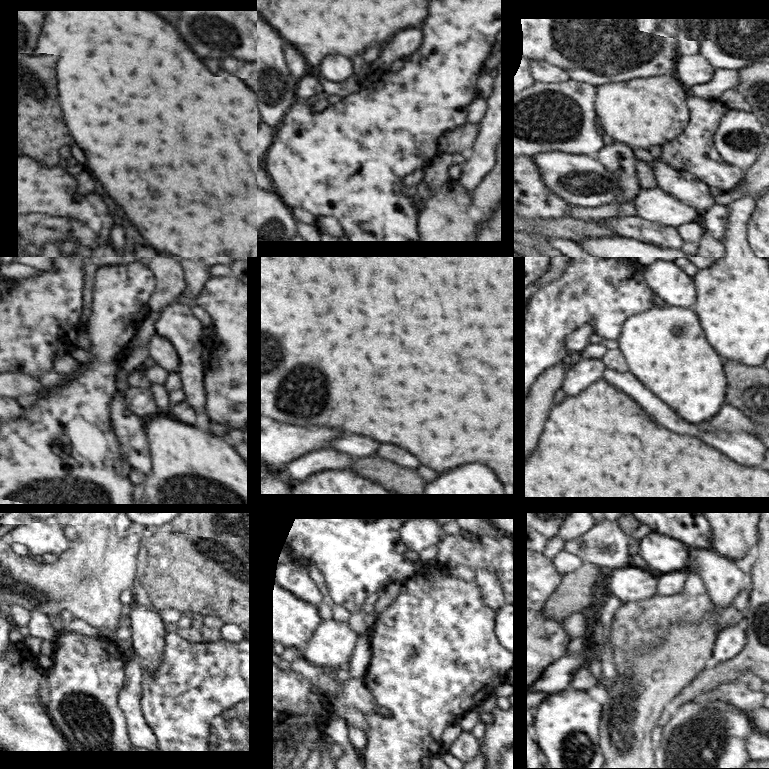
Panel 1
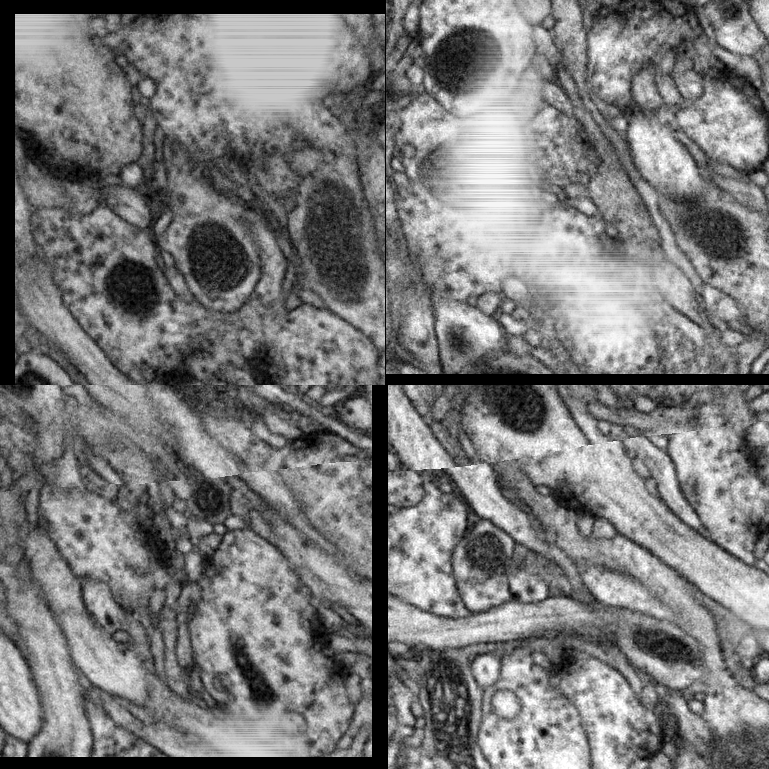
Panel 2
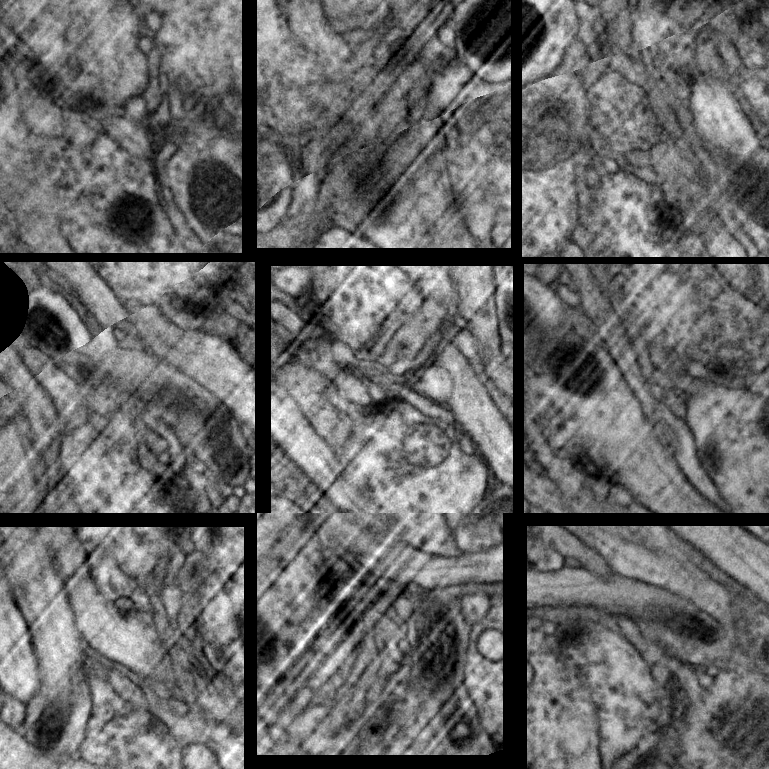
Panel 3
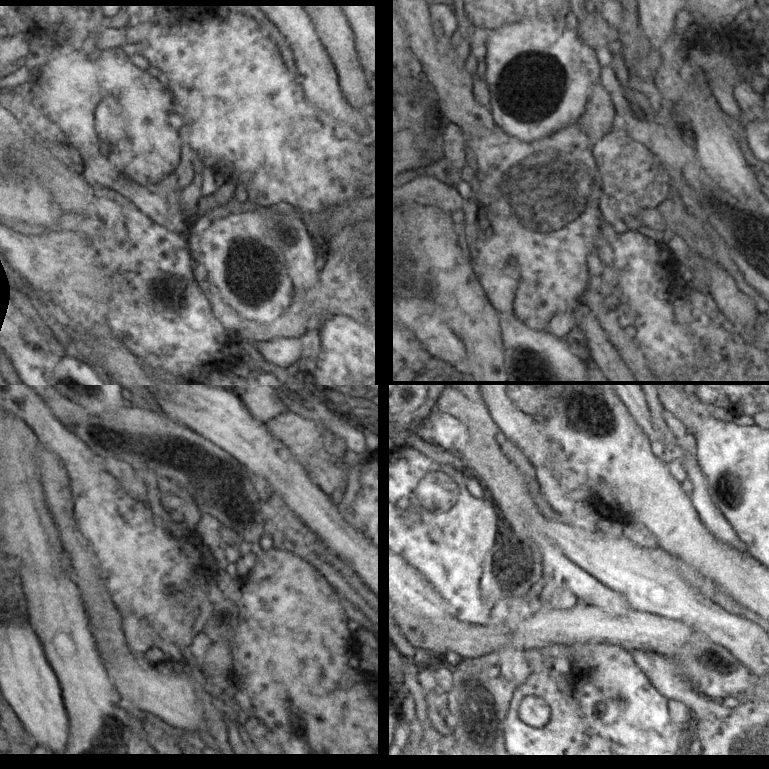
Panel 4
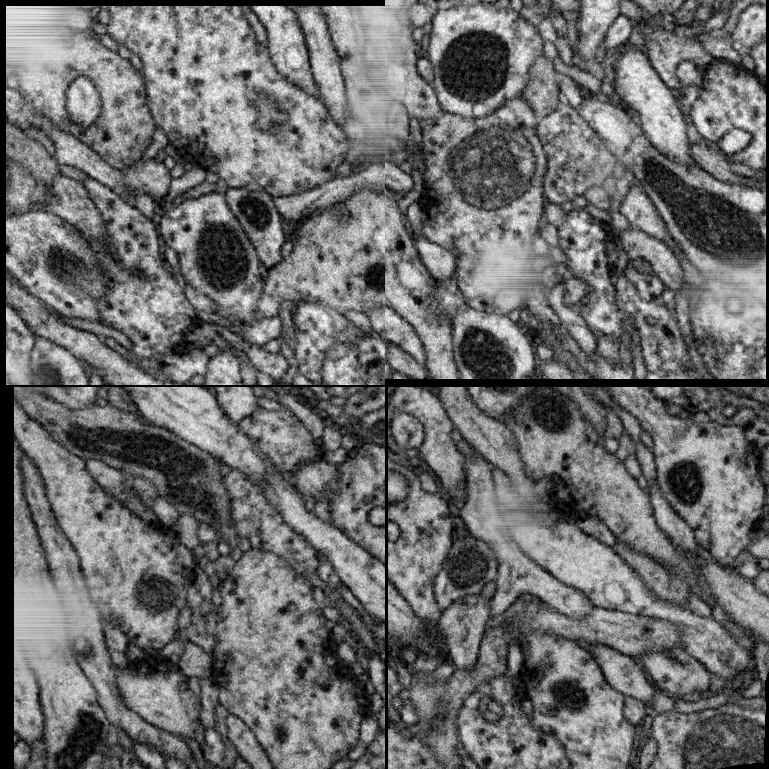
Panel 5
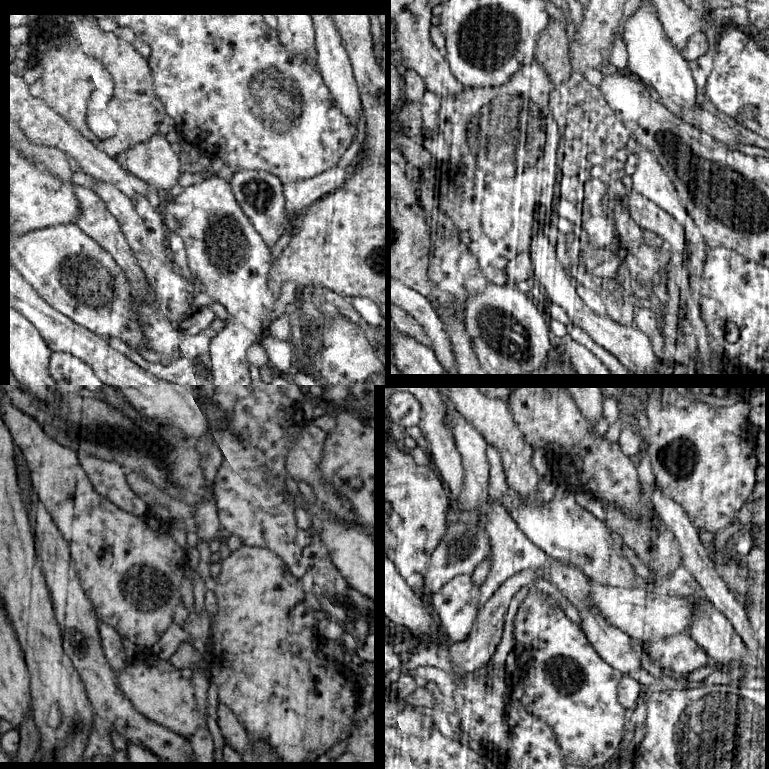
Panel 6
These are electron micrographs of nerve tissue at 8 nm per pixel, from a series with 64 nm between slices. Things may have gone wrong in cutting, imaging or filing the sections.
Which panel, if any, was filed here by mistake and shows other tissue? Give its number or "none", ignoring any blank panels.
1

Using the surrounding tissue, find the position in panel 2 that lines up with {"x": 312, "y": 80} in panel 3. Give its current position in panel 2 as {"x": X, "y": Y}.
{"x": 295, "y": 146}

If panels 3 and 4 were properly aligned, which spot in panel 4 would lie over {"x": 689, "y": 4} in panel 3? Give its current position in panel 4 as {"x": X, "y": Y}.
{"x": 711, "y": 48}

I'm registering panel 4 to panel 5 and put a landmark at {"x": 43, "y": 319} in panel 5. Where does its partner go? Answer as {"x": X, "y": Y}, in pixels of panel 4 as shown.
{"x": 71, "y": 338}

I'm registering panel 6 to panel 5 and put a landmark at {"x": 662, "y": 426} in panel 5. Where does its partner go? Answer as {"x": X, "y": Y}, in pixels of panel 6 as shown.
{"x": 656, "y": 404}

